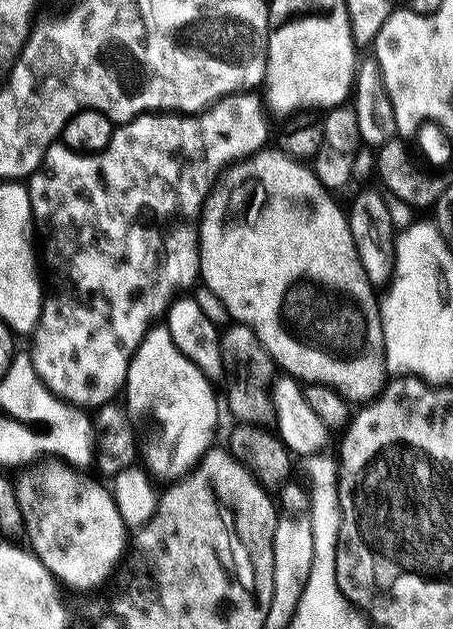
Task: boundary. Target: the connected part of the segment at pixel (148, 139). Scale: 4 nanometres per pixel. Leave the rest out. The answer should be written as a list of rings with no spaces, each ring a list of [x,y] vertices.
[[[236,91],[234,95],[226,95],[211,104],[206,111],[198,113],[148,113],[130,119],[128,123],[120,123],[115,128],[113,137],[104,151],[96,155],[82,155],[68,149],[62,141],[57,141],[41,161],[41,165],[26,180],[25,186],[31,202],[31,213],[35,226],[41,235],[41,259],[51,270],[51,287],[46,292],[43,301],[43,312],[39,324],[35,327],[33,338],[30,340],[29,352],[36,367],[36,372],[44,385],[54,395],[66,403],[84,408],[98,409],[112,402],[115,395],[124,390],[127,381],[127,370],[135,350],[141,345],[147,330],[156,321],[164,318],[165,312],[172,301],[190,285],[199,279],[199,216],[203,213],[203,205],[207,201],[213,186],[216,184],[220,173],[234,161],[254,155],[255,152],[264,150],[267,143],[267,115],[268,108],[264,100],[255,96],[251,91]]]

